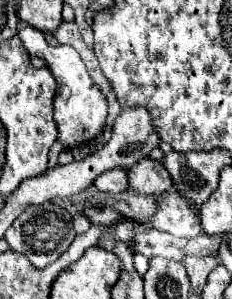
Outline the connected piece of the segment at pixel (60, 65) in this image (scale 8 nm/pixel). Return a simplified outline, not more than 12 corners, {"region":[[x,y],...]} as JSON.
{"region":[[19,30],[57,80],[55,124],[65,148],[103,134],[107,98],[67,44]]}

